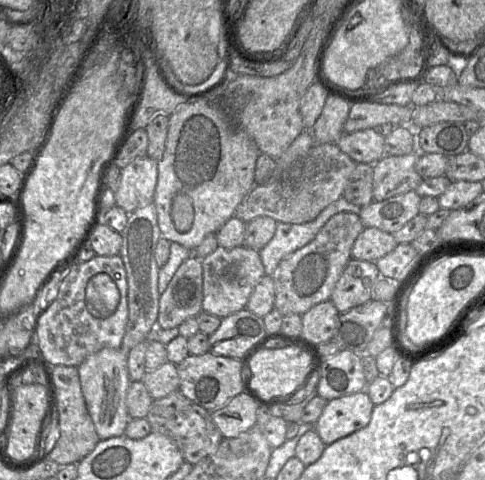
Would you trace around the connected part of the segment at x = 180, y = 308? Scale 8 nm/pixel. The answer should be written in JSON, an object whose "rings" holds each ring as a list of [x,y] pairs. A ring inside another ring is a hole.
{"rings":[[[192,255],[177,269],[160,295],[157,327],[171,329],[202,312],[203,278],[201,260]]]}

